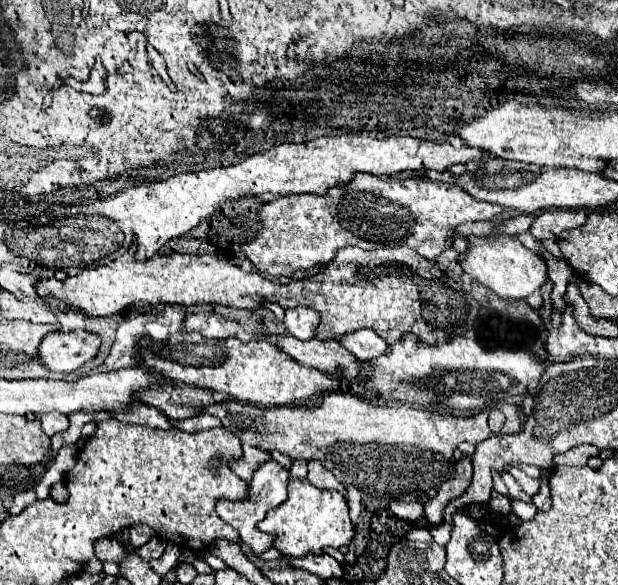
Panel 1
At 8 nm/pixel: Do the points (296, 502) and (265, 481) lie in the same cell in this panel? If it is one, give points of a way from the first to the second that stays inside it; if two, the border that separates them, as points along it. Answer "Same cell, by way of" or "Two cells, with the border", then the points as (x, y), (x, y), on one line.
Two cells, with the border (272, 547), (272, 534), (262, 532), (257, 525), (266, 517), (268, 510), (277, 508), (286, 501), (287, 487), (291, 479)

